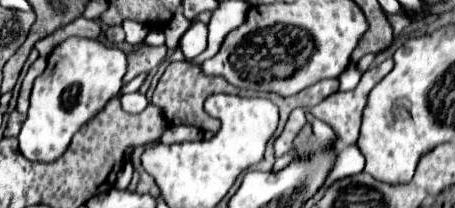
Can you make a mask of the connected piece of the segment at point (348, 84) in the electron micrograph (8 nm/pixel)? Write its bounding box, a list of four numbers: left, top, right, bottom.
[338,64,360,91]

